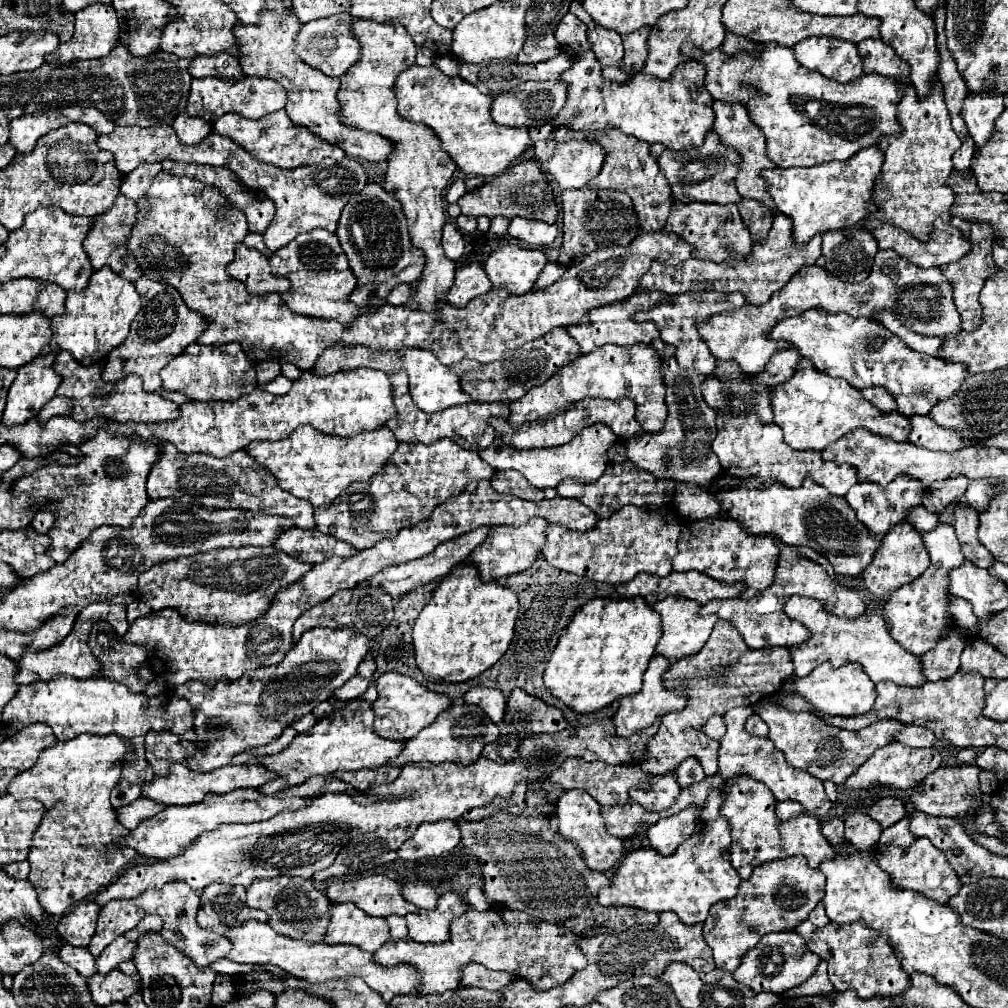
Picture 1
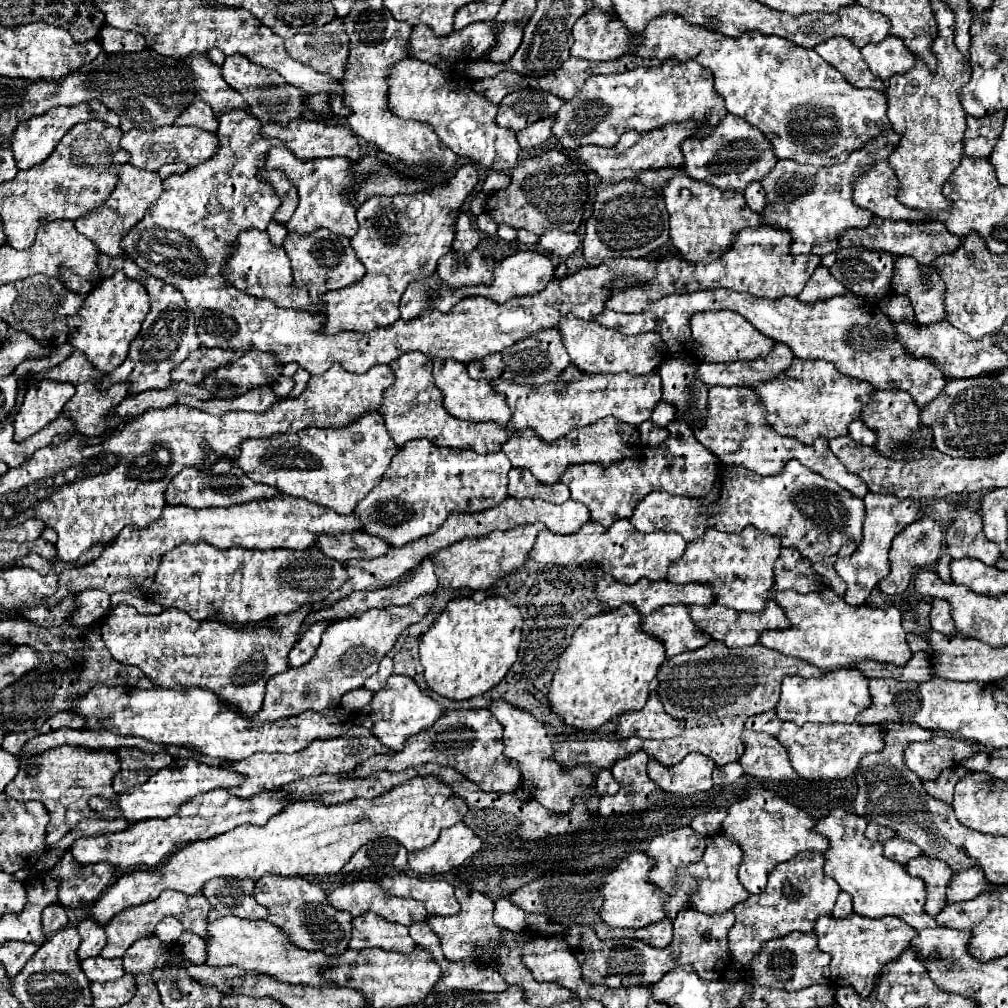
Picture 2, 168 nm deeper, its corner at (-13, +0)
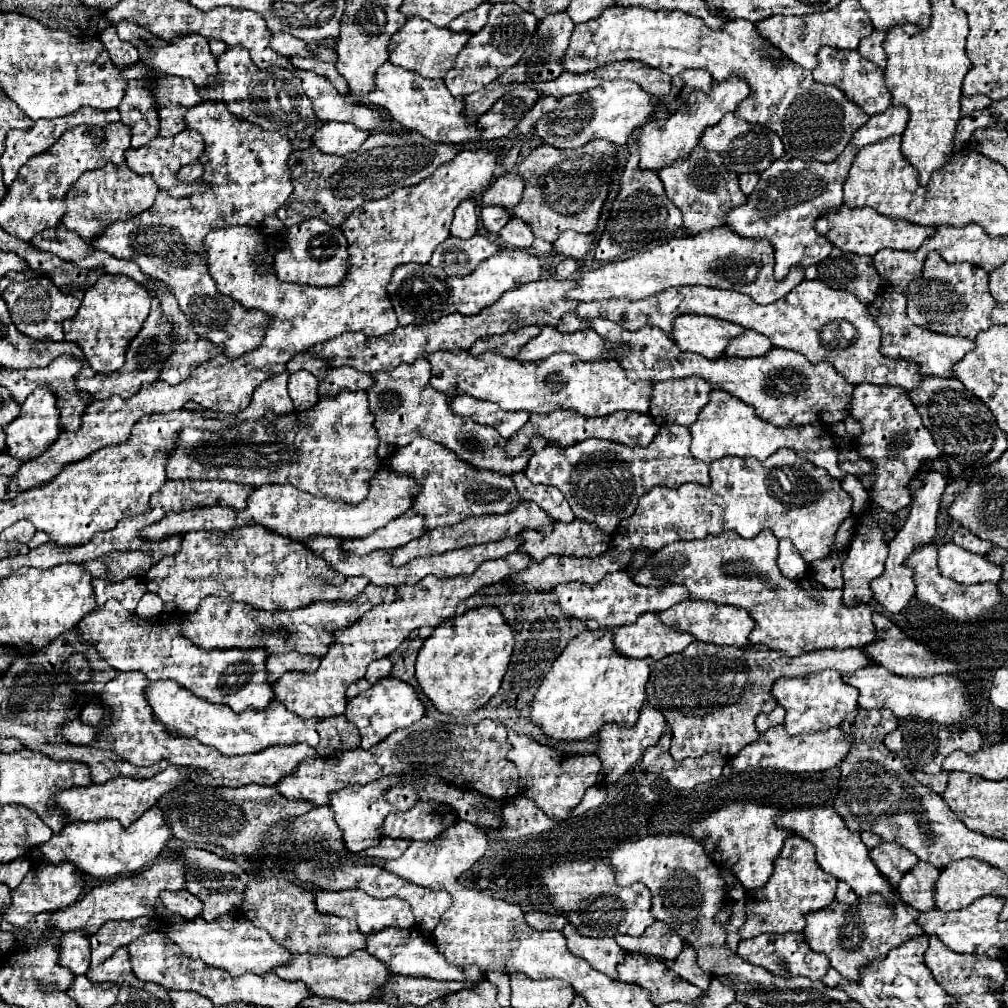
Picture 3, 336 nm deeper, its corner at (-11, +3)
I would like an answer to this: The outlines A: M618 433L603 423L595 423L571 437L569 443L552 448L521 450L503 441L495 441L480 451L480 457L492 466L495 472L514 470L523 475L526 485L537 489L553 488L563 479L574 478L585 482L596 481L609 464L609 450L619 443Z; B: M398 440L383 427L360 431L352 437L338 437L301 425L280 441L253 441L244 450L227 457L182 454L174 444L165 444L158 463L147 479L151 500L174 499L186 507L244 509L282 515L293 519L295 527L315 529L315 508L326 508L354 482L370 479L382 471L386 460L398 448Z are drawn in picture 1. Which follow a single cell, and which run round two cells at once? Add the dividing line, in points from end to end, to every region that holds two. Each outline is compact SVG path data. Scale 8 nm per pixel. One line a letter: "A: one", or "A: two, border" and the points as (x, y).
A: one
B: two, border (242, 450), (265, 469), (284, 490), (294, 497), (308, 501), (315, 507)

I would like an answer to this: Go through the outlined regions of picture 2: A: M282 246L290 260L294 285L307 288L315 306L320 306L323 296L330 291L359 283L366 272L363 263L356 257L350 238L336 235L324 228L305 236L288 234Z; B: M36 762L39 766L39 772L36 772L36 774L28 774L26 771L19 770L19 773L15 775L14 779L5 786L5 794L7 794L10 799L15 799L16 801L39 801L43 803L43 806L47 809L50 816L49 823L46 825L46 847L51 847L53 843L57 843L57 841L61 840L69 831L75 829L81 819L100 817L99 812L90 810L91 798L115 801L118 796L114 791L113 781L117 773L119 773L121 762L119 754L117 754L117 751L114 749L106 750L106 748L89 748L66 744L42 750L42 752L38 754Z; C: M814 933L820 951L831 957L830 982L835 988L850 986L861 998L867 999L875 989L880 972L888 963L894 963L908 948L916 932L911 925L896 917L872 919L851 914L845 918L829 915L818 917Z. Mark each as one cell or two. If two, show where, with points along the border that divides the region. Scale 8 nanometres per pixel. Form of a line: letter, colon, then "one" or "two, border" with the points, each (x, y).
A: one
B: one
C: one

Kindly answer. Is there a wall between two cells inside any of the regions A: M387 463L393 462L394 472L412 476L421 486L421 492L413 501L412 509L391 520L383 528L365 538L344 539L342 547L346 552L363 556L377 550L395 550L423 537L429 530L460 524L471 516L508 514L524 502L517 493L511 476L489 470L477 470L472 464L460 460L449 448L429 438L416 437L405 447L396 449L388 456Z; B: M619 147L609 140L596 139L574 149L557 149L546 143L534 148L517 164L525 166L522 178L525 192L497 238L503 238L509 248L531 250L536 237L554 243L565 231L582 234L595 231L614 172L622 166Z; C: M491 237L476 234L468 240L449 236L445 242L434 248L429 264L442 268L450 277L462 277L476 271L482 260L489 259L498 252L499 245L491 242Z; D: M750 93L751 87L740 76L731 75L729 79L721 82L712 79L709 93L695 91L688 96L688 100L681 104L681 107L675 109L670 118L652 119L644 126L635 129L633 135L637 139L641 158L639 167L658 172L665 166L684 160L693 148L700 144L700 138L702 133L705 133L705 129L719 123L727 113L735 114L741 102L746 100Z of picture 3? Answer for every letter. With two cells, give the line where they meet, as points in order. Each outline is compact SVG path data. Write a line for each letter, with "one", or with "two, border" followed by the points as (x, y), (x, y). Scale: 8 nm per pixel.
A: two, border (412, 509), (423, 516), (423, 524), (428, 530)
B: two, border (512, 217), (520, 217), (528, 225), (535, 237)
C: one
D: one

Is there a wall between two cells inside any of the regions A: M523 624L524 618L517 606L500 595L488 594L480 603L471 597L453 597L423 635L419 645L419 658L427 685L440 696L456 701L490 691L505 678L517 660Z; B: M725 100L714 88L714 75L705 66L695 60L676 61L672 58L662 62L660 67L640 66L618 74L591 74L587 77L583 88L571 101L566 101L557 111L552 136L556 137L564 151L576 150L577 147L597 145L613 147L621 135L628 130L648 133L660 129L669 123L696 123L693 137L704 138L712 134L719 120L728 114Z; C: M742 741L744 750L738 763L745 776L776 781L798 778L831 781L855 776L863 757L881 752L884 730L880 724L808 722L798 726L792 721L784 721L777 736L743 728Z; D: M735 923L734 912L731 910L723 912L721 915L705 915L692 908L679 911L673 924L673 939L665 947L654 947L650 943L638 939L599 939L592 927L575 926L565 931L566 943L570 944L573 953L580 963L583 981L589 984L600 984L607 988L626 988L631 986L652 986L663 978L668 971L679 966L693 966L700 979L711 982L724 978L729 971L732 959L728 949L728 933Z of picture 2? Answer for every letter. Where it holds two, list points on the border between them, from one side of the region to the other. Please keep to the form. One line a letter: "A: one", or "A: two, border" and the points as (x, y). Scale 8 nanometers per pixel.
A: one
B: one
C: two, border (776, 736), (784, 746), (792, 768), (800, 777)
D: one

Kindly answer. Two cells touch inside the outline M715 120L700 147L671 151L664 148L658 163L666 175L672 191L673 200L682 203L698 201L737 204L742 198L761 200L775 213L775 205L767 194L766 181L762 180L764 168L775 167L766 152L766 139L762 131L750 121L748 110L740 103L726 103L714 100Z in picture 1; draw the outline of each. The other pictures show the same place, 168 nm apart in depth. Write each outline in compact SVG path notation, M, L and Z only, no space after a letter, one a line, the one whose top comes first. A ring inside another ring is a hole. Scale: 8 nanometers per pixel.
M714 100L713 110L715 114L713 130L718 133L723 143L735 149L741 158L739 172L737 179L735 179L738 193L743 198L761 200L762 203L769 206L773 213L775 213L774 202L771 200L770 195L767 194L766 181L762 180L761 177L761 172L764 168L775 167L775 164L768 158L766 139L762 131L750 121L748 110L740 103L734 104Z
M714 130L707 133L700 147L679 149L679 151L664 148L664 152L658 157L659 166L670 184L673 200L682 203L698 201L719 203L719 205L737 204L743 198L735 185L740 162L738 152L723 143Z

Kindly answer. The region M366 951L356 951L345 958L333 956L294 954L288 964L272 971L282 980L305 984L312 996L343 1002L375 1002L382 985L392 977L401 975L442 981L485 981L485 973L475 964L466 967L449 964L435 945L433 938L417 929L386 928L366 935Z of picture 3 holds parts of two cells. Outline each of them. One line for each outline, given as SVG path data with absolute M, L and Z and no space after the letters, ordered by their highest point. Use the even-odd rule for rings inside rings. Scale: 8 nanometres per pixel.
M386 928L365 937L366 951L380 962L385 963L391 975L473 983L485 981L485 973L475 964L469 964L466 967L449 964L435 945L433 938L424 935L417 929Z
M356 951L345 958L333 956L294 954L288 964L272 971L282 980L305 984L312 996L343 1002L375 1002L382 985L392 977L385 963L371 956L367 951Z

